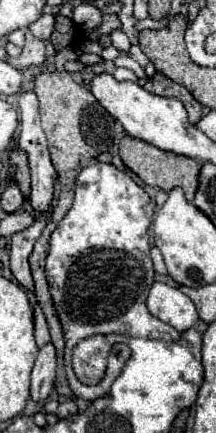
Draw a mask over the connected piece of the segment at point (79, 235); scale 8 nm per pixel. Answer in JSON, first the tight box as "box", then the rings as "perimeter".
{"box":[46,163,180,401],"perimeter":[[[94,163],[82,169],[82,173],[78,175],[74,205],[50,237],[46,275],[48,275],[50,295],[54,299],[54,309],[64,329],[66,377],[74,395],[86,401],[94,401],[106,395],[110,391],[110,385],[84,385],[74,377],[72,365],[70,365],[70,353],[80,339],[96,335],[96,333],[122,333],[128,337],[150,337],[150,339],[162,339],[162,341],[176,341],[180,337],[180,333],[174,327],[156,319],[146,309],[148,289],[154,283],[154,269],[150,259],[150,237],[148,237],[152,217],[154,217],[154,205],[148,193],[140,185],[136,185],[124,171],[116,169],[110,163]]]}

